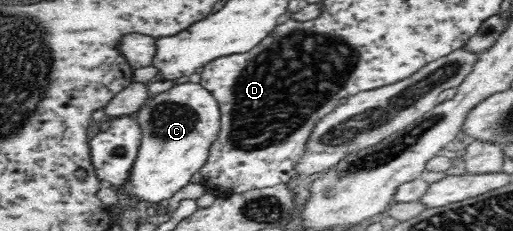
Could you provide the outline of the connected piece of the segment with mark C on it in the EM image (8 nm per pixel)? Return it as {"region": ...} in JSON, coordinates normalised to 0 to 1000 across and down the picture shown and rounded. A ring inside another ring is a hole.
{"region":[[[366,351],[290,424],[265,511],[277,545],[271,658],[248,797],[226,818],[255,861],[308,879],[365,805],[402,714],[433,550],[429,459],[392,359]]]}

